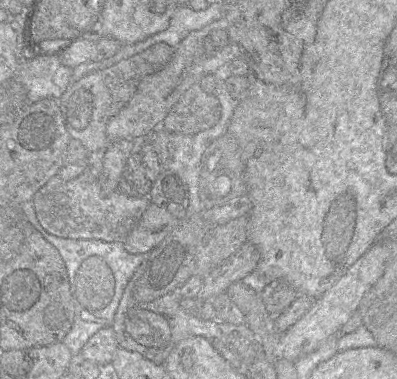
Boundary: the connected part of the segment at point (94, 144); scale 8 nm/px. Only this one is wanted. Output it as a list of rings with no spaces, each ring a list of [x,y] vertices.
[[[157,43],[113,66],[94,71],[71,82],[58,100],[66,129],[71,138],[79,140],[89,153],[107,149],[110,143],[106,134],[108,122],[132,99],[138,85],[144,78],[154,74],[169,63],[174,55],[174,50],[166,43]]]

